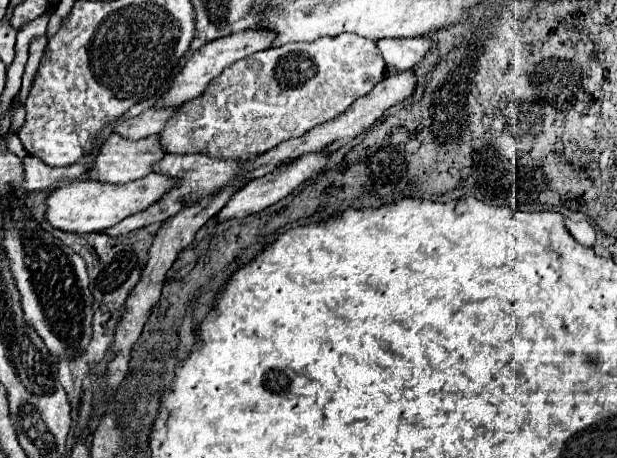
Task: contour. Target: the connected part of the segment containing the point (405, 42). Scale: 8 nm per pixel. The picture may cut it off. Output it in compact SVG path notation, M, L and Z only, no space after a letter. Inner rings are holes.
M410 37L410 39L382 39L376 41L384 63L398 71L406 71L422 61L422 57L430 51L430 39L426 37Z

